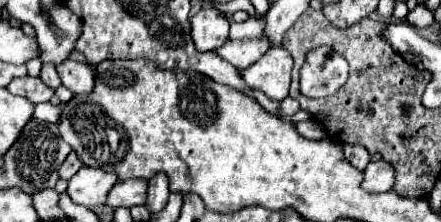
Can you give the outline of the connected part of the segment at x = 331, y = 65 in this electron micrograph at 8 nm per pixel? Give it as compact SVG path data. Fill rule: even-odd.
M321 46L307 54L301 70L301 94L309 98L325 98L335 94L349 74L349 64L331 48Z

